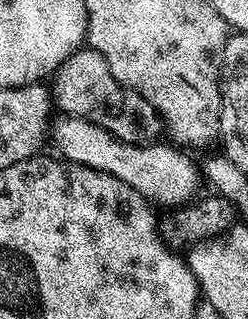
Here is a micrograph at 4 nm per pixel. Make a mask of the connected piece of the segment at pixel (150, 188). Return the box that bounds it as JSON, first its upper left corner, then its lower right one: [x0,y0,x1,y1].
[51,115,199,207]

